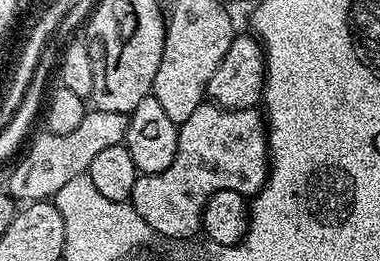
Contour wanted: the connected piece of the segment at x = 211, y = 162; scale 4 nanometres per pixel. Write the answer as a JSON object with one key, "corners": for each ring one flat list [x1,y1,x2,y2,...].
{"corners":[[211,100,194,108,190,120,179,123,178,152,166,172,140,174,134,180,132,207,146,220,153,235,192,238,201,233,203,210,216,192,230,189,254,196,264,186,270,169,268,127,259,109,227,110]]}

